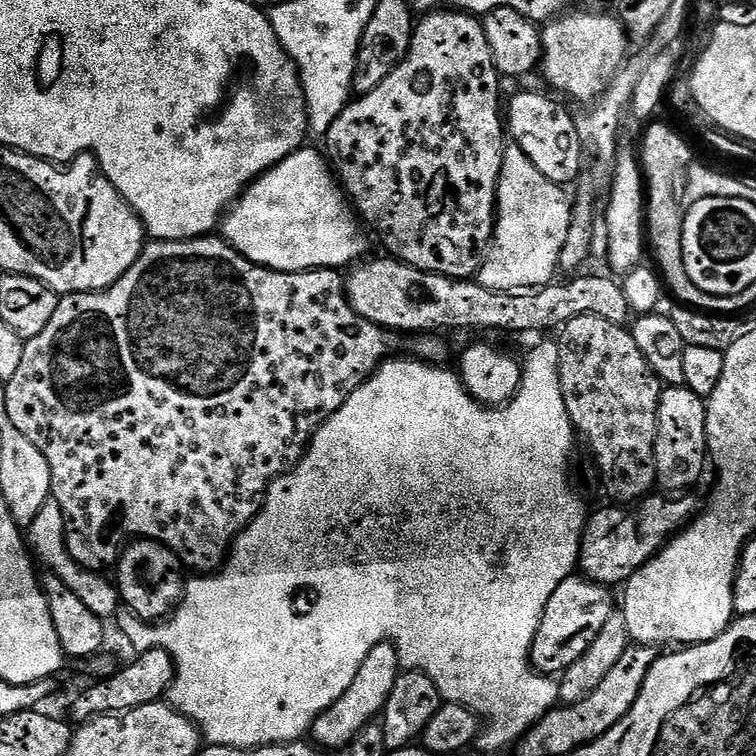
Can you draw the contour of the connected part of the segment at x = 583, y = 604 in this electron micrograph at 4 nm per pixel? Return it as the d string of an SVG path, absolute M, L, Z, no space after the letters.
M573 574L566 577L554 594L550 594L550 602L546 602L530 657L533 668L541 676L559 677L590 648L590 642L594 642L598 630L602 630L606 618L614 611L612 596L608 592L611 591L605 585L587 580L582 574Z

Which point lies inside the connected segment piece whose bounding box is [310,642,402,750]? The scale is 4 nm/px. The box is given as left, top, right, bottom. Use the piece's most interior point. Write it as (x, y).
(365, 699)

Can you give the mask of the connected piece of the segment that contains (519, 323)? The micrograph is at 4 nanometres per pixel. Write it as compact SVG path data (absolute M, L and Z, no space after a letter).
M383 258L384 260L368 260L357 263L355 267L347 273L346 276L346 291L348 293L348 301L350 306L355 310L362 318L366 318L366 322L374 322L378 326L387 328L390 332L398 332L401 334L440 334L443 333L443 328L469 328L472 332L544 332L540 334L548 334L553 330L559 330L564 327L565 324L570 322L570 318L578 318L579 316L597 316L598 318L606 318L606 322L614 322L615 324L627 325L630 320L630 309L626 302L626 294L623 287L619 283L616 284L611 280L613 277L608 276L584 276L585 274L577 275L569 284L560 284L561 282L553 282L545 284L543 288L537 288L535 290L525 290L519 292L518 290L486 290L486 286L482 286L475 279L471 280L455 280L449 276L443 276L442 274L434 274L433 272L423 272L418 270L414 266L409 264L403 264L401 260L395 258Z

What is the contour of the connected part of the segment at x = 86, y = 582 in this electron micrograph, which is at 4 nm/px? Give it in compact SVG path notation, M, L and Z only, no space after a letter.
M49 499L42 506L42 510L32 514L32 516L32 524L26 528L26 540L34 553L35 559L39 563L41 560L49 568L47 571L59 578L66 586L66 590L70 590L76 595L78 602L82 602L82 606L86 606L86 610L90 610L97 618L114 615L116 604L118 608L118 593L115 583L111 579L103 580L100 577L103 575L99 571L83 568L81 564L70 558L66 546L66 518L62 514L62 506L58 506L56 500Z

